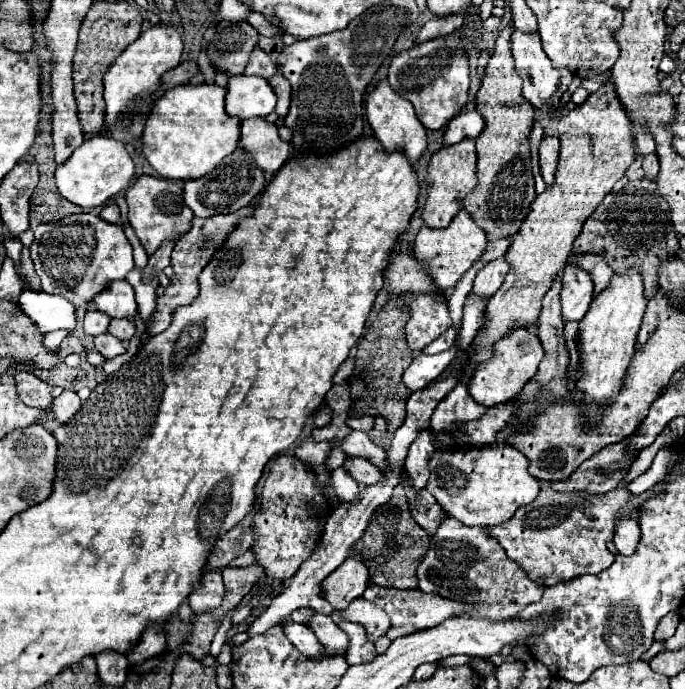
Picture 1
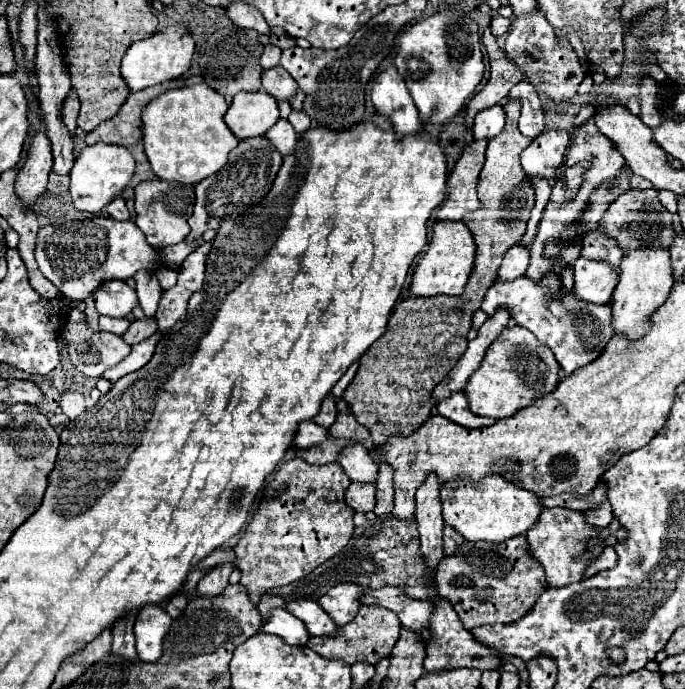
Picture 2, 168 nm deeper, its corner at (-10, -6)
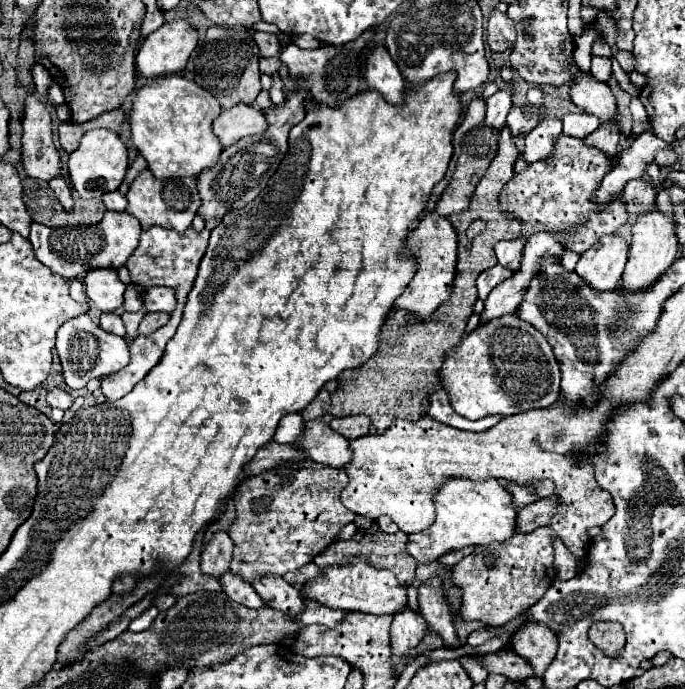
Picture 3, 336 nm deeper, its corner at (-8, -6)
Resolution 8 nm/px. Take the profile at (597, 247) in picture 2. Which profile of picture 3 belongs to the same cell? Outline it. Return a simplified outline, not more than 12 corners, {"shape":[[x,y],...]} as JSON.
{"shape":[[560,135],[501,191],[523,237],[577,229],[585,253],[617,235],[621,197],[591,203],[615,157]]}

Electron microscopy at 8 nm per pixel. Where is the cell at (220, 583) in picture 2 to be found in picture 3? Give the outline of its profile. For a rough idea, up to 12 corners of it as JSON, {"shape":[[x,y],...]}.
{"shape":[[225,531],[213,535],[201,555],[201,571],[221,577],[233,557]]}

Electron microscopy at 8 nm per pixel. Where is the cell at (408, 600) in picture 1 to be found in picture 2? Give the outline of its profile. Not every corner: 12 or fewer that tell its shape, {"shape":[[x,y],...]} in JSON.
{"shape":[[399,587],[363,589],[363,605],[393,611],[401,625],[421,633],[433,605],[409,599]]}

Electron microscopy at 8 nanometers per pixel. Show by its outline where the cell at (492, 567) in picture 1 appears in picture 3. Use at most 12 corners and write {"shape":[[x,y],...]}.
{"shape":[[551,527],[475,547],[461,619],[499,627],[555,579]]}

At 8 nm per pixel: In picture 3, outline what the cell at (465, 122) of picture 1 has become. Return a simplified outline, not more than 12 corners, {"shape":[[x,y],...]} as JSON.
{"shape":[[501,89],[487,101],[483,125],[501,129],[511,107],[511,89]]}

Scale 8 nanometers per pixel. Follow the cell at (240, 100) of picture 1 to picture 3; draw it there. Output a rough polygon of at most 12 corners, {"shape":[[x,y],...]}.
{"shape":[[245,103],[213,121],[223,147],[265,133],[263,111]]}

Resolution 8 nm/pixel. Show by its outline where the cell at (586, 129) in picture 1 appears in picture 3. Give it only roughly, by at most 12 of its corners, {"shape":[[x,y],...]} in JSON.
{"shape":[[599,125],[583,143],[605,155],[617,153],[619,137],[613,125]]}

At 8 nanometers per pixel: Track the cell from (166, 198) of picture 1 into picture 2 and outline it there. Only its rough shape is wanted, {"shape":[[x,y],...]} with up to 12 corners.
{"shape":[[193,185],[135,187],[135,223],[155,249],[181,243]]}

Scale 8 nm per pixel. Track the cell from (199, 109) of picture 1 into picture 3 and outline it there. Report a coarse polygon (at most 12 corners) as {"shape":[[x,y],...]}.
{"shape":[[181,75],[143,85],[131,139],[155,177],[199,177],[223,151],[219,101]]}

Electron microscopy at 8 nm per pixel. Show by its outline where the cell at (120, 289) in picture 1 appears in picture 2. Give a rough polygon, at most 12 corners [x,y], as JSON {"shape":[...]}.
{"shape":[[105,281],[93,293],[107,317],[127,317],[137,305],[125,281]]}

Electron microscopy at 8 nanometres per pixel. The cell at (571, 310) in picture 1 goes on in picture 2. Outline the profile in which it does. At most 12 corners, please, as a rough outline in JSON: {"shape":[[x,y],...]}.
{"shape":[[579,257],[573,291],[597,305],[611,301],[619,275],[605,261]]}

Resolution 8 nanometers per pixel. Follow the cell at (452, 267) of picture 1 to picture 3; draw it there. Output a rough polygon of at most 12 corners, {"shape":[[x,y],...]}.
{"shape":[[429,213],[411,231],[419,269],[395,309],[419,319],[451,297],[457,233]]}

